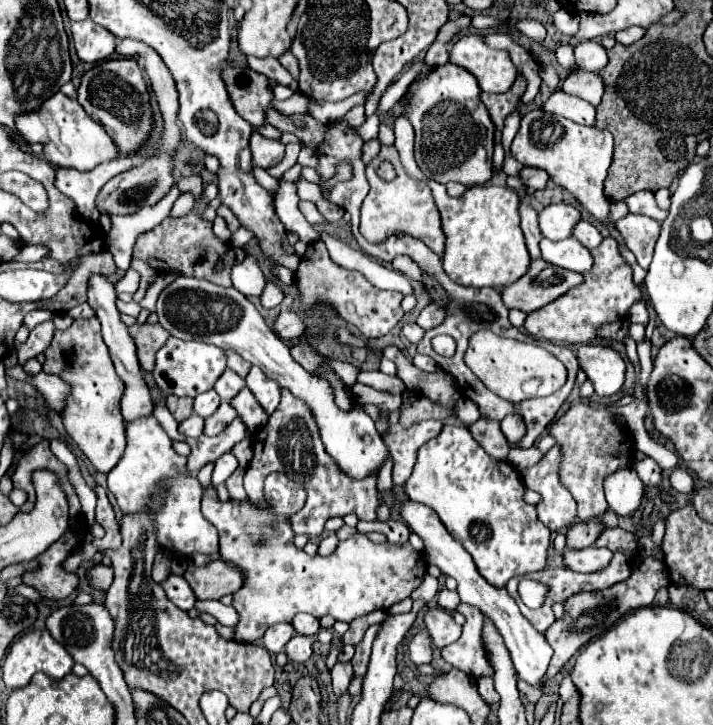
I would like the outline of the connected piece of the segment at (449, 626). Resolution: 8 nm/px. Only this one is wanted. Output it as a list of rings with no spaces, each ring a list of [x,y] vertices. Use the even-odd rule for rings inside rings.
[[[430,607],[426,613],[424,613],[424,625],[428,627],[430,631],[430,637],[432,637],[432,643],[442,649],[450,643],[454,643],[460,633],[462,633],[462,627],[454,623],[452,619],[452,613],[442,609],[442,607]]]

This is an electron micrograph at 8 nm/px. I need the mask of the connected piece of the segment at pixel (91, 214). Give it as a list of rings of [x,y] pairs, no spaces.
[[[118,157],[114,161],[96,165],[92,171],[76,171],[76,169],[56,169],[56,187],[74,199],[78,213],[88,219],[98,223],[100,213],[94,205],[98,189],[106,185],[108,179],[112,179],[118,171],[126,171],[134,165],[132,157]]]

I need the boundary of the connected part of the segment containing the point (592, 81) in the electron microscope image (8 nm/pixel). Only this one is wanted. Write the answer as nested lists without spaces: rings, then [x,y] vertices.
[[[580,69],[566,77],[566,81],[562,83],[562,89],[566,89],[566,93],[570,95],[590,101],[592,105],[600,105],[600,99],[604,93],[604,81],[600,73],[590,73]]]

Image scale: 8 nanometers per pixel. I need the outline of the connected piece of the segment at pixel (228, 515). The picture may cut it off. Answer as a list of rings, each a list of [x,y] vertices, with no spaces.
[[[270,473],[264,481],[264,501],[266,507],[260,507],[252,501],[220,501],[216,487],[210,483],[202,495],[202,513],[220,533],[220,555],[224,561],[238,565],[244,573],[244,585],[234,593],[234,609],[240,613],[240,623],[236,625],[236,641],[258,643],[266,629],[276,623],[290,623],[296,613],[310,613],[314,617],[332,615],[336,621],[350,623],[352,619],[372,613],[374,609],[390,609],[394,603],[410,597],[410,593],[422,583],[426,563],[422,553],[418,553],[410,543],[392,545],[392,543],[372,543],[366,535],[356,533],[350,539],[342,541],[330,557],[310,556],[294,545],[294,531],[288,525],[288,519],[302,509],[306,501],[306,491],[302,485],[294,483],[282,473]]]

